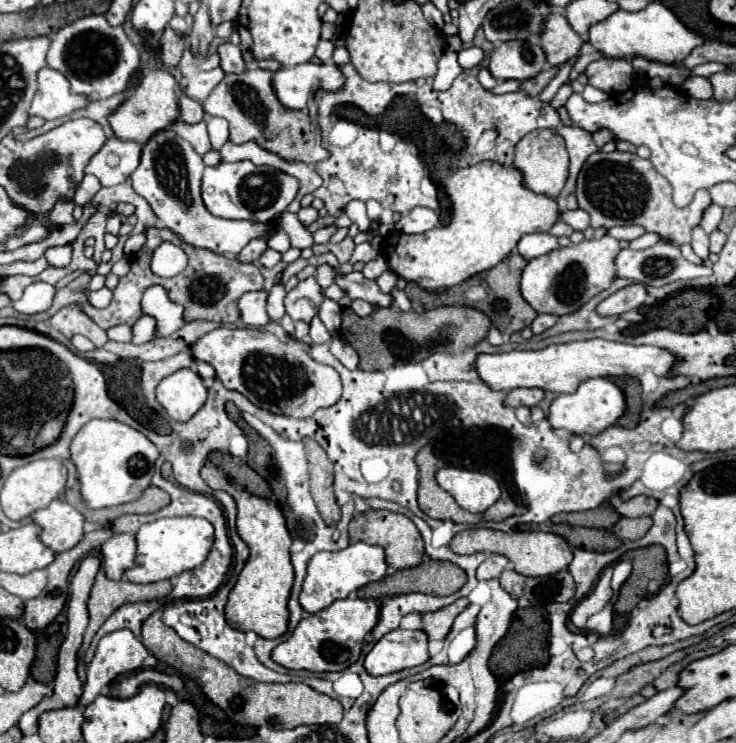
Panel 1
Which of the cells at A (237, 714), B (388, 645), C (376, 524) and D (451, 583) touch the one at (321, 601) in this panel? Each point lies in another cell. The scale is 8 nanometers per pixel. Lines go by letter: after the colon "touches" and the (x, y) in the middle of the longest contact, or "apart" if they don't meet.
A: apart
B: apart
C: touches (376, 545)
D: touches (373, 581)

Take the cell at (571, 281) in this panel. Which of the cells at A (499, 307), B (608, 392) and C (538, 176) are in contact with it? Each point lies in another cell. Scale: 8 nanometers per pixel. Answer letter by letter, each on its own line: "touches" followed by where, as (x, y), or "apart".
A: touches (521, 293)
B: apart
C: apart

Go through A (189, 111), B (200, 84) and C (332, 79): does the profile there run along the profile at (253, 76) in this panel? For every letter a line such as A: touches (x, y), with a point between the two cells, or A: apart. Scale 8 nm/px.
A: touches (203, 109)
B: touches (214, 88)
C: touches (279, 99)

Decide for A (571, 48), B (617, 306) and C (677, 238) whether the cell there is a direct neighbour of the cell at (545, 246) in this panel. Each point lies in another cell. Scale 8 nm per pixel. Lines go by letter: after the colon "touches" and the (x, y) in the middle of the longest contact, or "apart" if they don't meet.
A: apart
B: apart
C: apart

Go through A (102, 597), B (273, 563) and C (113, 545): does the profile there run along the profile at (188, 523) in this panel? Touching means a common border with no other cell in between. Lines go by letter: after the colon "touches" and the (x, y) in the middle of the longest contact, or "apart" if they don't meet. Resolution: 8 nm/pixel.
A: touches (145, 583)
B: apart
C: touches (135, 556)

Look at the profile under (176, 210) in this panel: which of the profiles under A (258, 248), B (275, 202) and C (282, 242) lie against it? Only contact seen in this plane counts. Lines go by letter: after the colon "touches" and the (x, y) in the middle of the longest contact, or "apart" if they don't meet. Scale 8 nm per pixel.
A: touches (249, 242)
B: touches (225, 217)
C: touches (272, 232)

